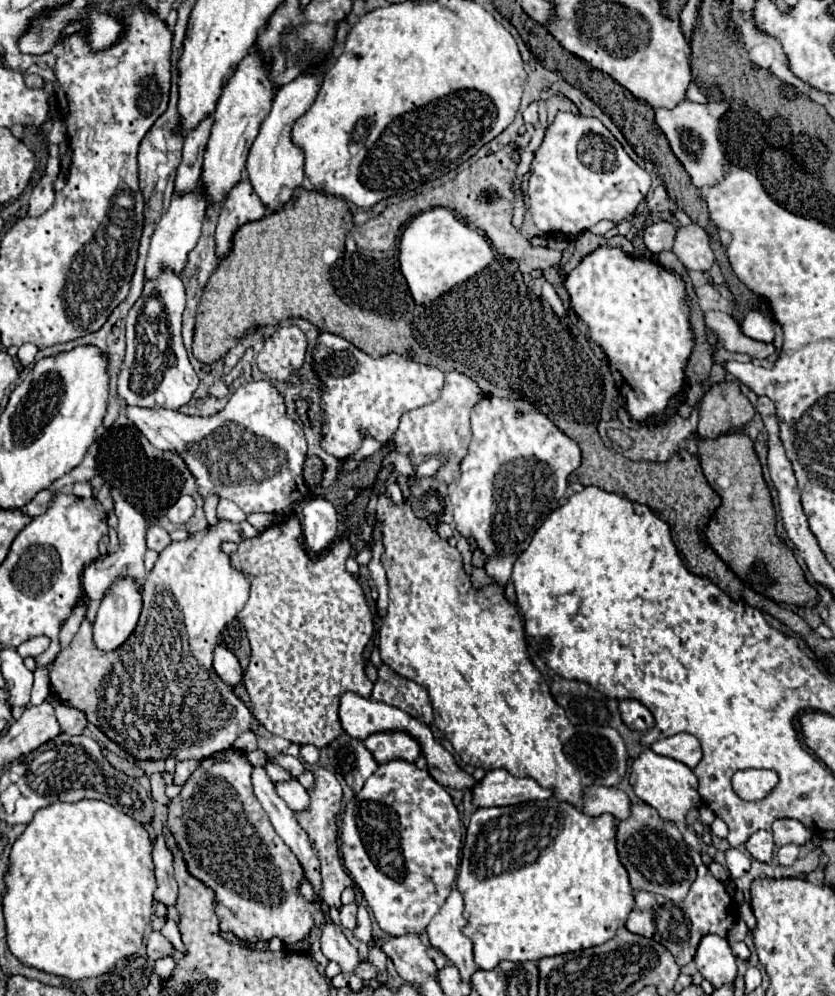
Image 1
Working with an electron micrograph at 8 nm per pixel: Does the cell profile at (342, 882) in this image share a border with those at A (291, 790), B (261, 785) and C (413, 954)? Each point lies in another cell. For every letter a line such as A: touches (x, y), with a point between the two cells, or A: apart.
A: touches (308, 803)
B: touches (316, 854)
C: apart

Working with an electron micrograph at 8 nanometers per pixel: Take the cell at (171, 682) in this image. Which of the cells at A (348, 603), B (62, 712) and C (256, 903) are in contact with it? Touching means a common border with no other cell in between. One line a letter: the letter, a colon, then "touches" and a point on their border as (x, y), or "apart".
A: touches (248, 582)
B: touches (76, 709)
C: touches (216, 751)

